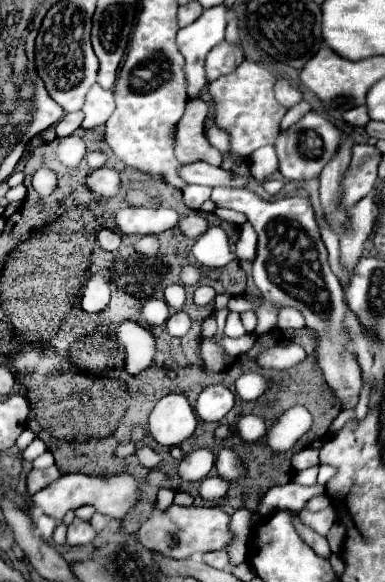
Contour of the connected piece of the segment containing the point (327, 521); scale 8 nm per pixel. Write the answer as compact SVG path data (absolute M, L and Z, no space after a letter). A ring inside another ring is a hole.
M328 505L326 509L322 511L316 511L316 513L310 513L306 509L300 511L300 519L304 521L304 525L308 525L310 529L314 529L316 533L320 535L328 535L330 527L334 525L336 521L336 509L332 505Z

